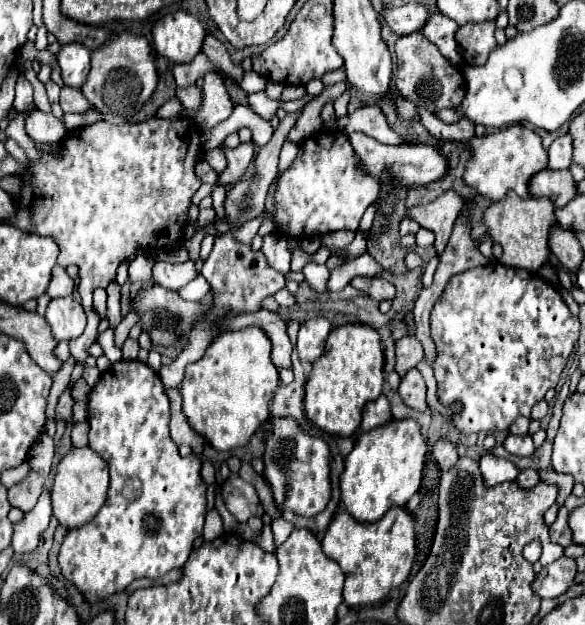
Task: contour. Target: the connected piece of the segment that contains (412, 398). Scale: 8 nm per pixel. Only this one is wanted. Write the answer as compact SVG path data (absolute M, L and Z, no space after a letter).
M417 369L407 371L401 377L401 385L399 385L399 395L403 397L403 401L417 409L417 411L427 411L427 401L425 401L425 379Z

